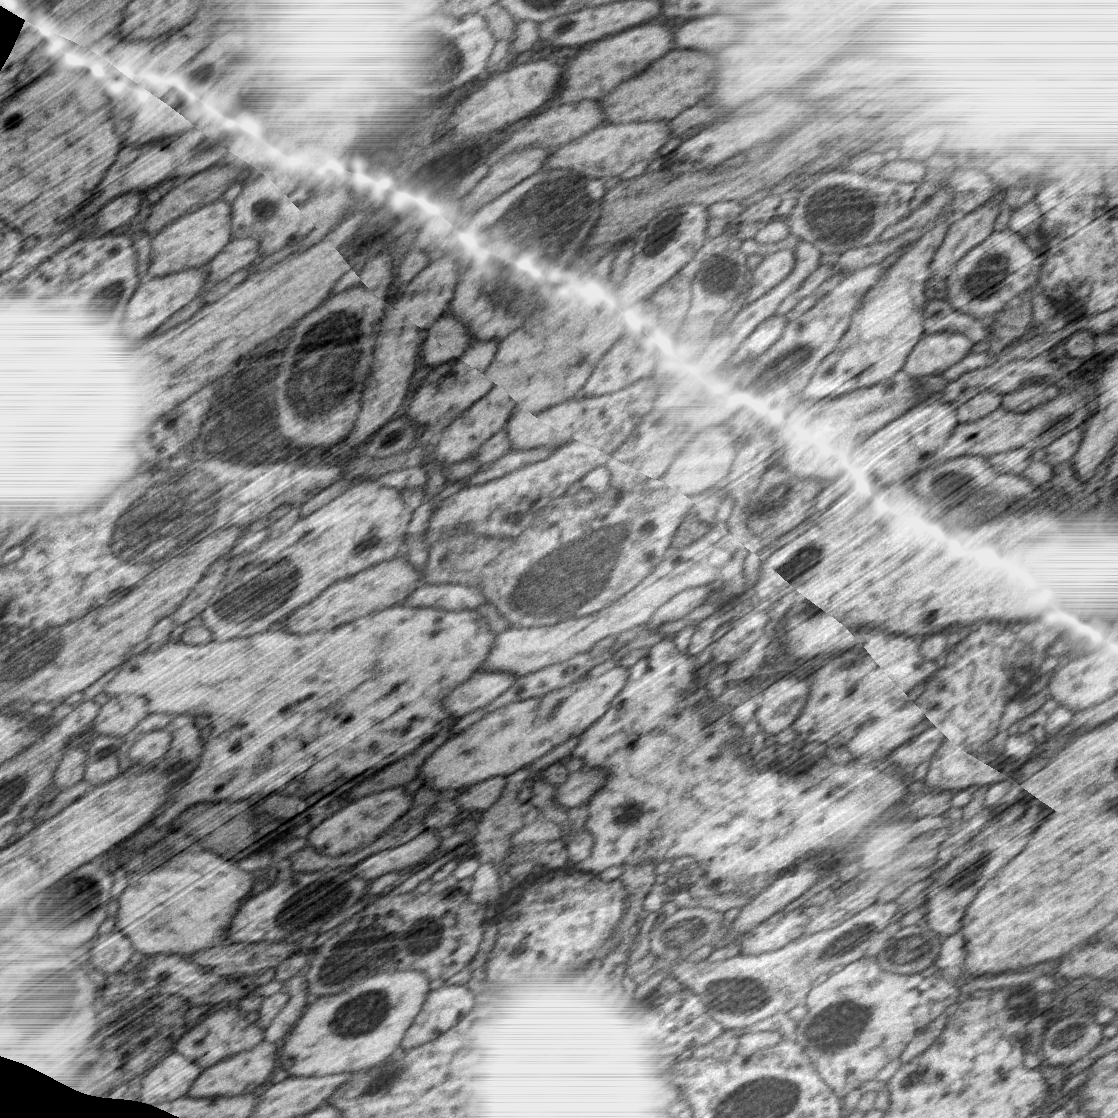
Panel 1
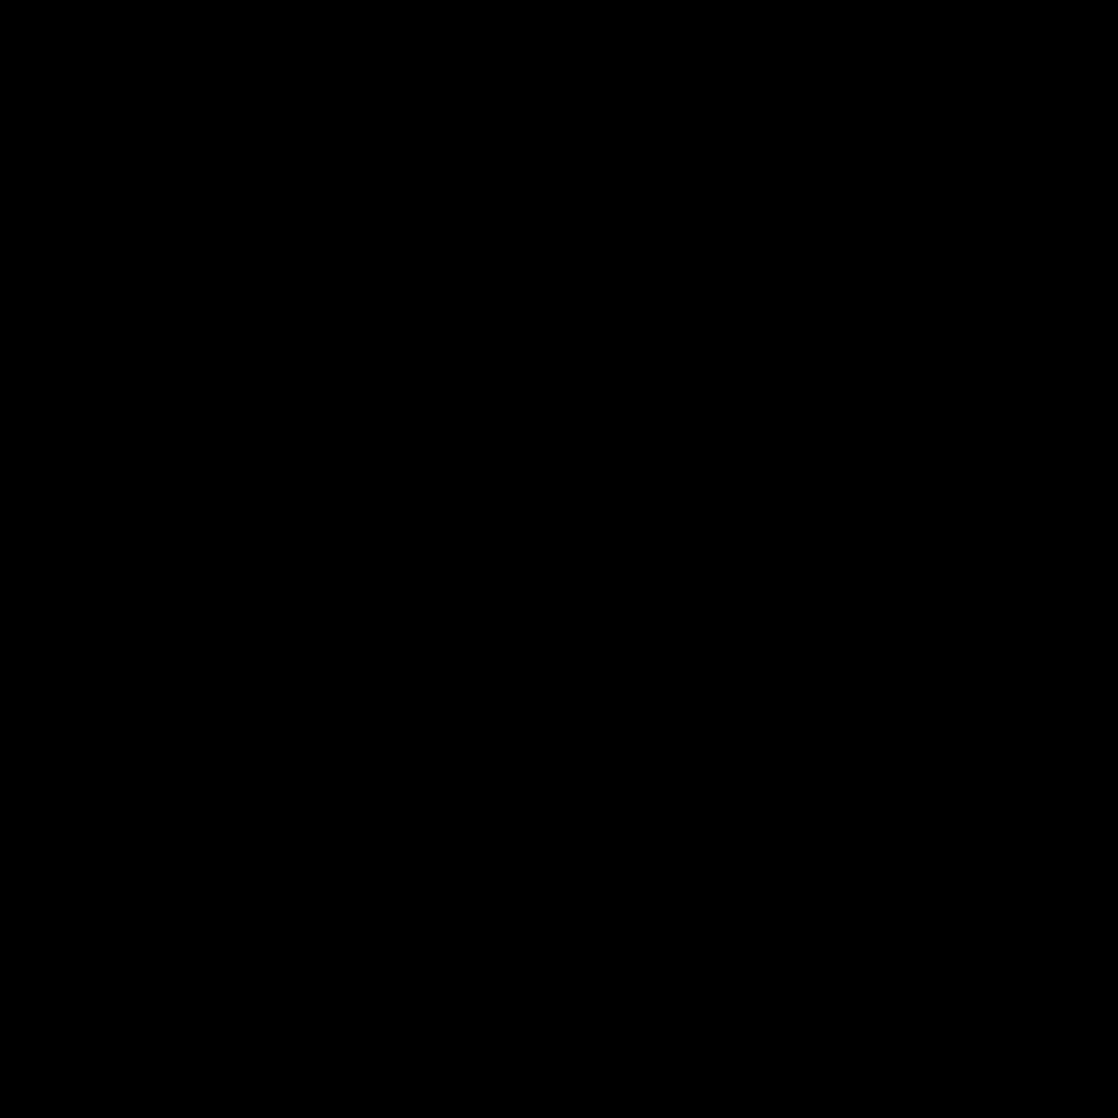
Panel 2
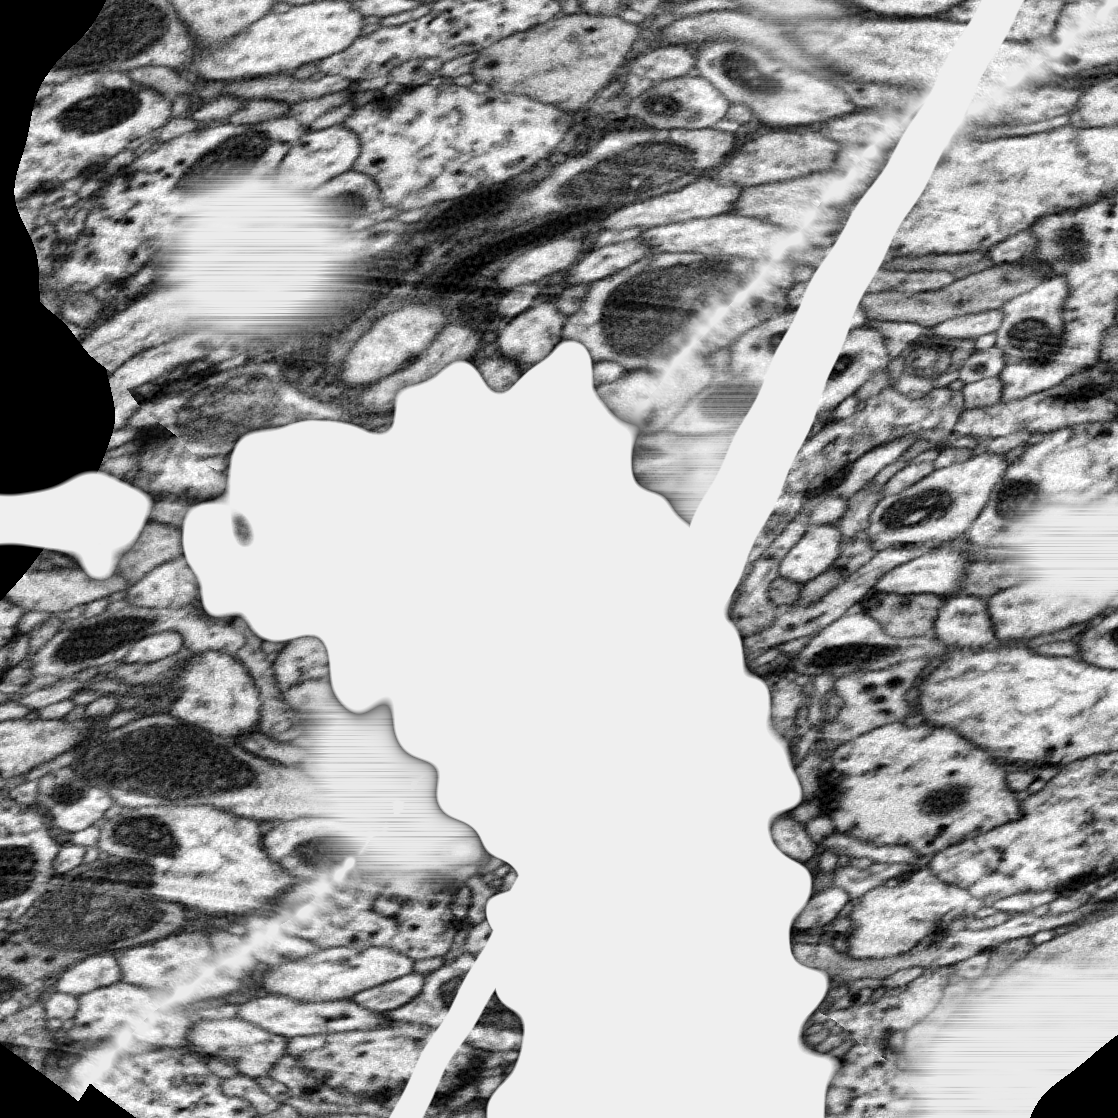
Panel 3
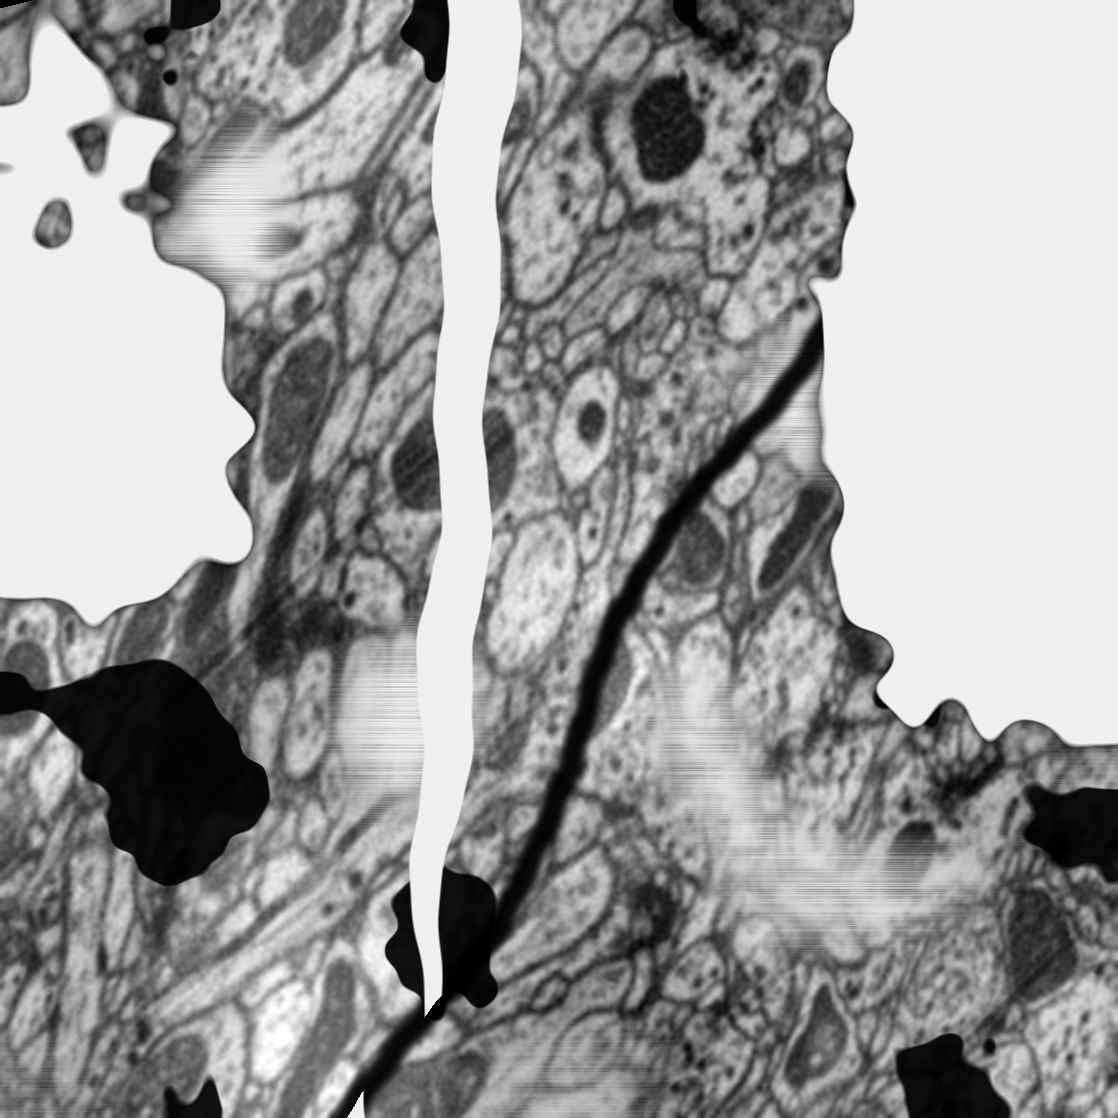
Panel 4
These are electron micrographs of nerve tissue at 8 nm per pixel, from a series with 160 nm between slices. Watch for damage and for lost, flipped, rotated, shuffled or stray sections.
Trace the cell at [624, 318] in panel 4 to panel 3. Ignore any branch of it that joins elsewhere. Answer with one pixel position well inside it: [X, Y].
[972, 325]

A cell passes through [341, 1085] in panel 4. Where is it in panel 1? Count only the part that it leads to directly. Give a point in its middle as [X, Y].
[116, 716]

